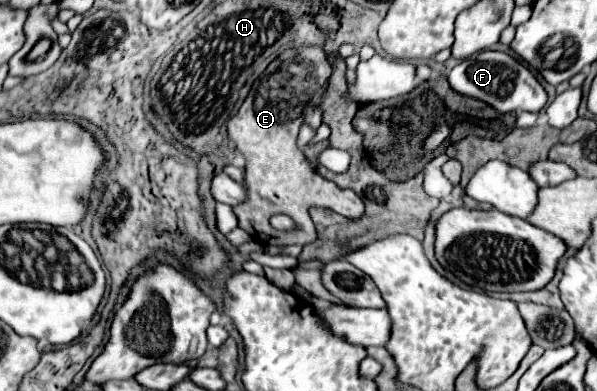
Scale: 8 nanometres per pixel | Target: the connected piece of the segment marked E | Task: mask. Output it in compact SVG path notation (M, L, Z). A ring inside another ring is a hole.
M304 48L304 52L298 56L294 56L292 50L286 50L254 82L238 114L228 122L228 136L232 138L236 148L246 156L244 184L248 188L248 200L244 204L234 206L234 212L238 216L238 226L244 228L260 244L264 244L264 238L268 244L274 246L306 246L314 242L318 238L318 232L308 214L312 206L336 210L338 214L350 220L360 220L366 212L364 200L354 190L344 190L334 182L322 178L312 168L302 150L296 146L300 126L304 124L304 108L306 104L318 104L318 98L324 96L324 88L328 86L330 74L330 60L320 48ZM312 50L318 54L312 54ZM274 214L288 214L300 226L300 230L274 230L270 226L270 216Z

